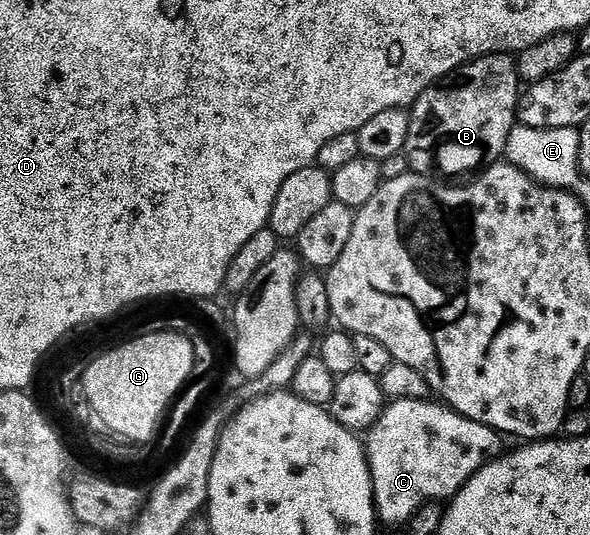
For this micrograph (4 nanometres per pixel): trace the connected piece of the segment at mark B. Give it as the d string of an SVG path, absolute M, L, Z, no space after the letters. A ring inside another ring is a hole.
M510 54L484 55L483 58L462 68L457 78L451 82L423 91L410 108L411 129L405 154L410 159L412 172L431 173L434 172L431 171L434 167L440 167L447 175L463 175L466 171L478 172L504 158L509 133L513 133L517 126L517 116L521 111L521 80L516 60Z

